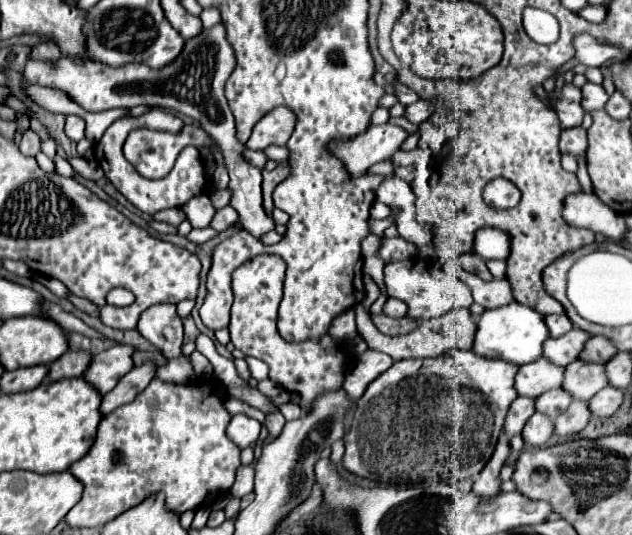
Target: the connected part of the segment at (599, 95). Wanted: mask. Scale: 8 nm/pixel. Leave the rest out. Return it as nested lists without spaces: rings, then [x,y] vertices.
[[[586,83],[582,87],[582,107],[584,111],[596,111],[596,109],[604,109],[608,103],[608,93],[604,91],[602,85],[594,85],[594,83]]]

